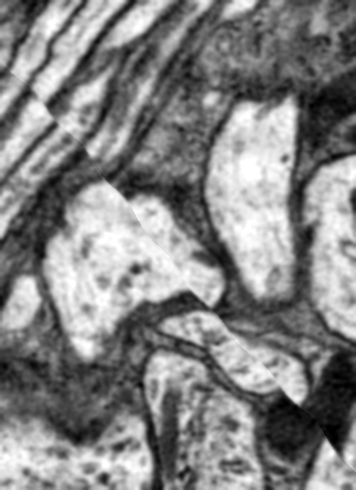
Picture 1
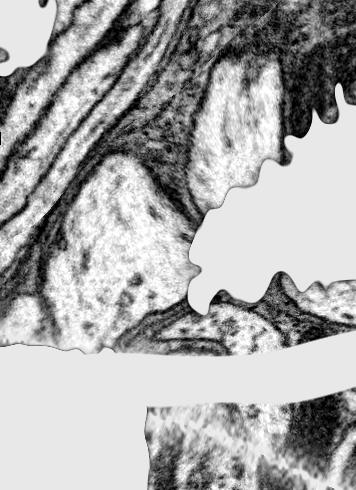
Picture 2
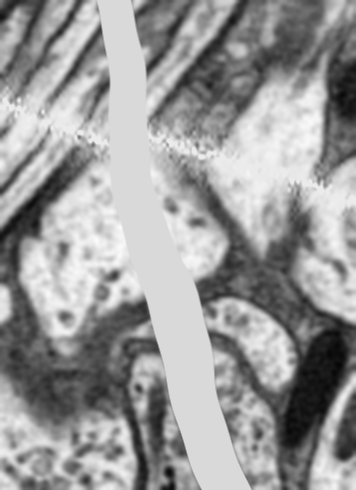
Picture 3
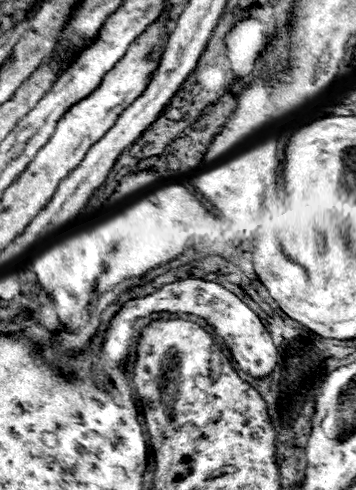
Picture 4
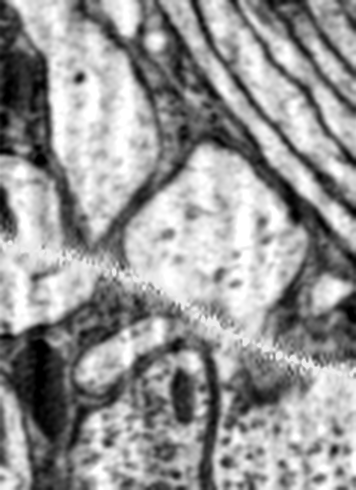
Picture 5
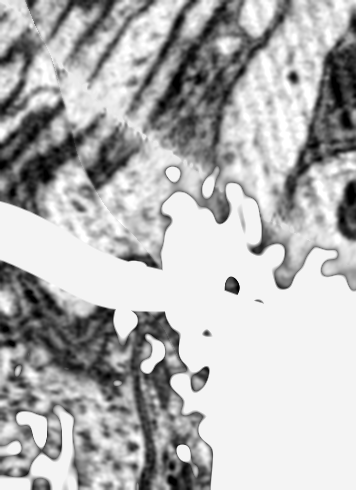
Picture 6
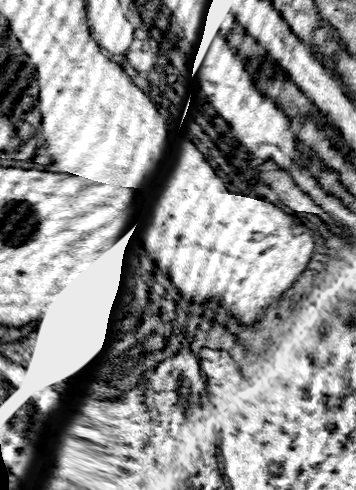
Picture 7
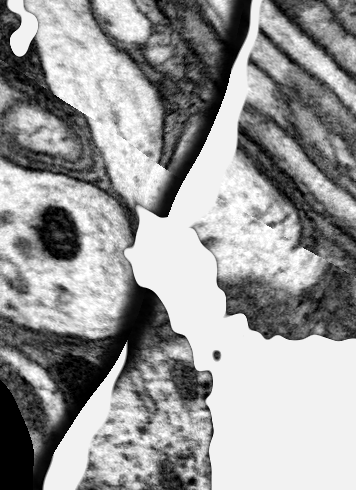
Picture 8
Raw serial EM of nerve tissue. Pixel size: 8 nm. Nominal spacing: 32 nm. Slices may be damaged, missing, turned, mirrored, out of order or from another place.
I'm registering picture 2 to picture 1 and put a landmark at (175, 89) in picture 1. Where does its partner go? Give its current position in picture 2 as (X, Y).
(179, 47)

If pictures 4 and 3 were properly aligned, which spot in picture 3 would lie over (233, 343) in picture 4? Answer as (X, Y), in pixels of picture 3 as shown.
(256, 360)

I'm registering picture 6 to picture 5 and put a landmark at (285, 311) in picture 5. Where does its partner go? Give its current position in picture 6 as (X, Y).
(45, 316)

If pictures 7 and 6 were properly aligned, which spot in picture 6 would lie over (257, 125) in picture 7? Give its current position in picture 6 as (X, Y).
(73, 107)

